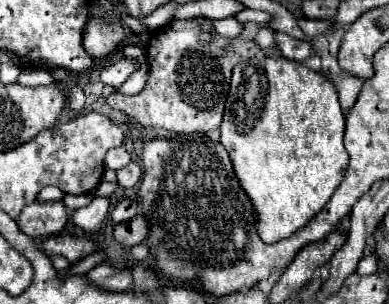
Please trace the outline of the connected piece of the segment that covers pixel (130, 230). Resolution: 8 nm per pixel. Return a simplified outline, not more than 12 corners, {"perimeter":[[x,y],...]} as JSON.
{"perimeter":[[143,216],[115,224],[113,238],[129,248],[149,234]]}

